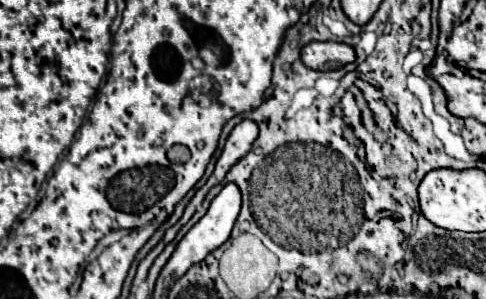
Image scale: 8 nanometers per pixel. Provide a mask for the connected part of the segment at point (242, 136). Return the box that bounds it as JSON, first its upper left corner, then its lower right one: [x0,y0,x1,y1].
[212,119,258,183]

